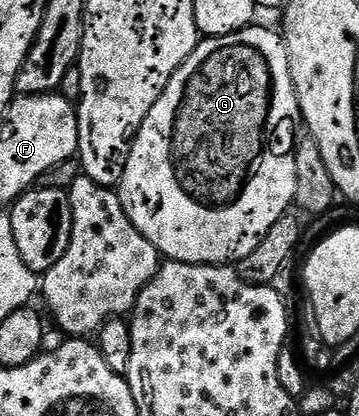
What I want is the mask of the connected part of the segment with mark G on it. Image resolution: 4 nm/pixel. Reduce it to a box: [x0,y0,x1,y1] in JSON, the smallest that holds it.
[119,23,301,265]

